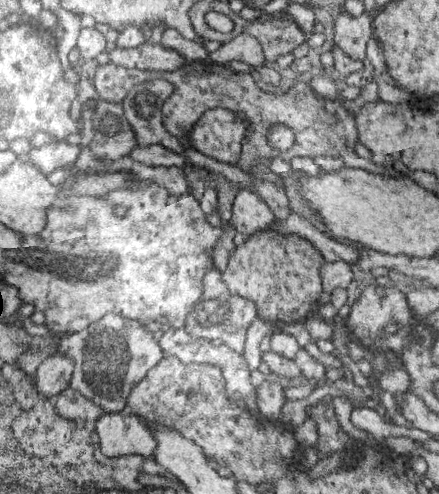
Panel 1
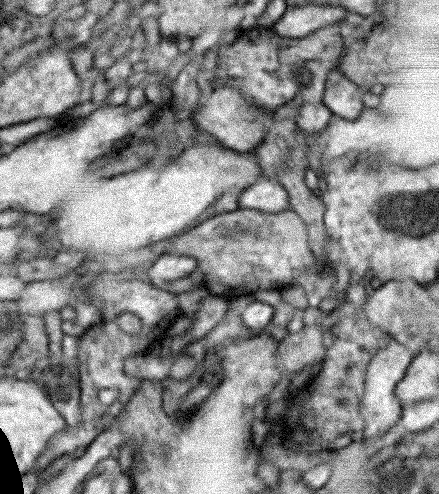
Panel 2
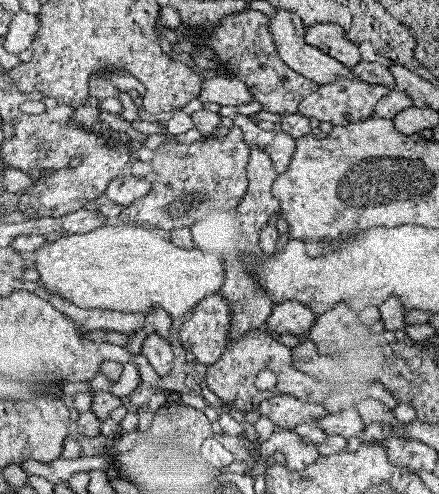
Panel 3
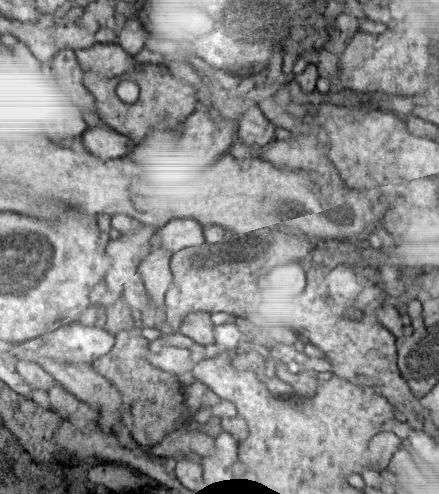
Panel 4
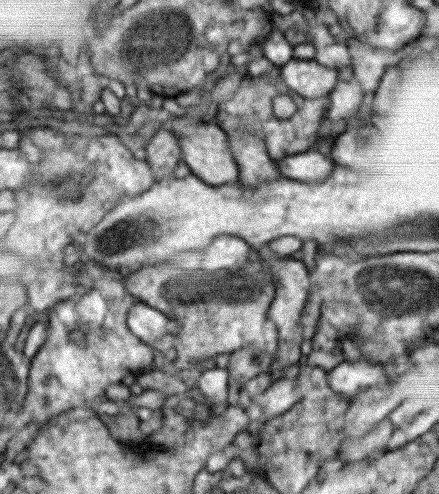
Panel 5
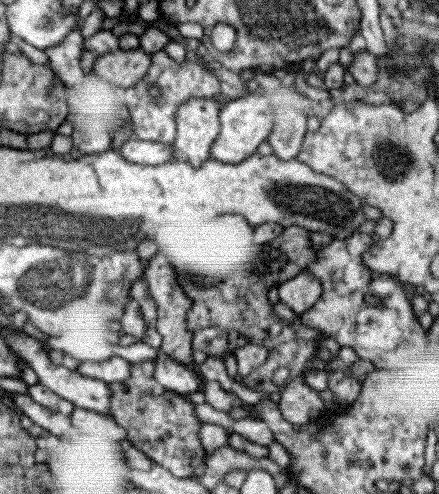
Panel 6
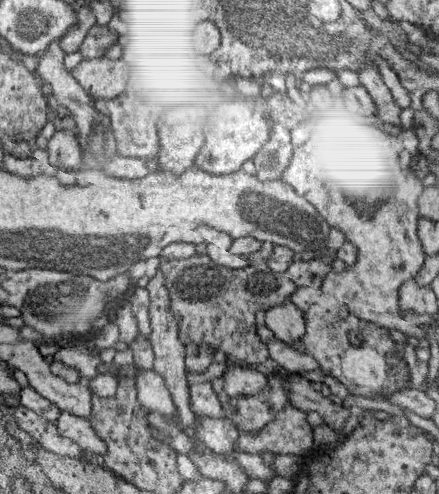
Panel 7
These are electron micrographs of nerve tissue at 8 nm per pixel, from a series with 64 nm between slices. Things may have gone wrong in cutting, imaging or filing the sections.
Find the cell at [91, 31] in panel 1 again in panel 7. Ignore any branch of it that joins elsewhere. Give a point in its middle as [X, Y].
[99, 38]

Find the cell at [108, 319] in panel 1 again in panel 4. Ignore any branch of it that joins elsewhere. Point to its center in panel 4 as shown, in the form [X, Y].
[73, 345]

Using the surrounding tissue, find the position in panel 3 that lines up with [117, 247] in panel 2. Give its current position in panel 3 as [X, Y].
[80, 233]

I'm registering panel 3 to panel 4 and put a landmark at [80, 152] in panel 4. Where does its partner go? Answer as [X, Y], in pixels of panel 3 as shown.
[315, 305]

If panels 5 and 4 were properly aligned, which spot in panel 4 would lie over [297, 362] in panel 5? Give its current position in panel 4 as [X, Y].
[145, 326]

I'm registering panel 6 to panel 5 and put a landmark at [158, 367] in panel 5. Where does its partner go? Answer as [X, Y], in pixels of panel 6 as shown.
[300, 334]

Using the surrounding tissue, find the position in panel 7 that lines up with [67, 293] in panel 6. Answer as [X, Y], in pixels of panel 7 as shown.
[70, 312]

